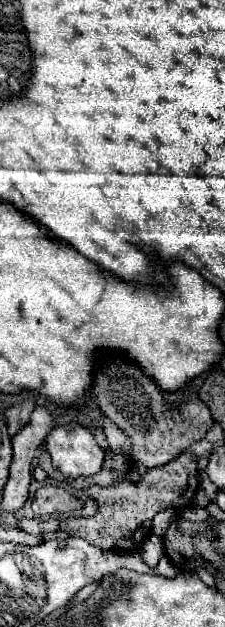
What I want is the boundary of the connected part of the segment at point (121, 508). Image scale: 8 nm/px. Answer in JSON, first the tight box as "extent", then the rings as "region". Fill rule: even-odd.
{"extent":[62,451,198,551],"region":[[[188,451],[180,453],[174,461],[148,469],[138,483],[118,481],[112,487],[90,487],[86,491],[98,503],[98,513],[94,517],[72,517],[62,521],[62,531],[68,531],[72,537],[82,537],[90,545],[100,549],[118,549],[118,551],[140,551],[142,541],[150,535],[152,517],[164,507],[188,507],[194,501],[198,489],[198,469],[196,457]]]}

